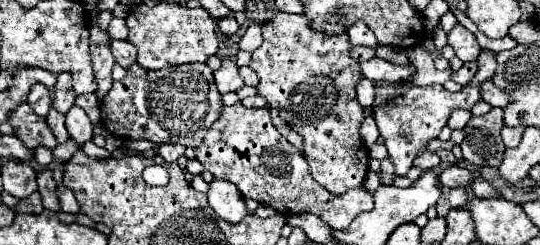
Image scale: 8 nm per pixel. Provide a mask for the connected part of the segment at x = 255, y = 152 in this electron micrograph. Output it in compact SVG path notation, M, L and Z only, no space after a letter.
M242 103L224 107L218 121L204 135L202 145L194 151L196 159L214 177L234 183L244 197L272 205L278 213L314 213L332 229L346 229L356 215L372 211L372 193L364 187L356 187L344 195L332 195L316 183L304 155L276 131L266 107L246 109Z

